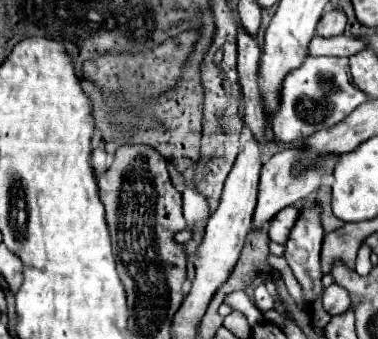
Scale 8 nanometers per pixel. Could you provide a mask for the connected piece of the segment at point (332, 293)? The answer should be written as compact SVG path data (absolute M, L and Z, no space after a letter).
M330 285L324 289L324 295L322 295L322 305L326 309L326 313L330 317L336 317L336 315L344 315L348 309L350 309L350 297L346 293L344 287L340 285Z

